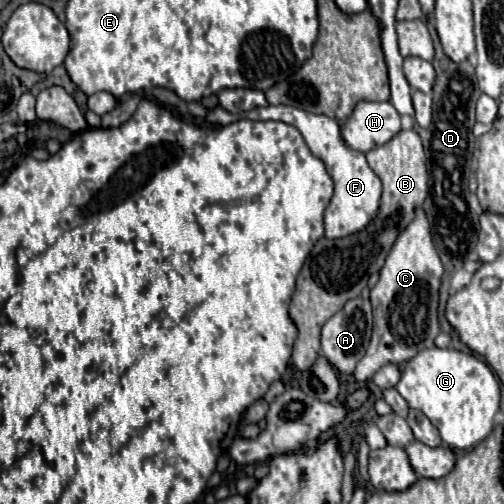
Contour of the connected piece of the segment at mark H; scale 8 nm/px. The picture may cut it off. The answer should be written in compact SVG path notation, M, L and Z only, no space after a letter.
M358 102L352 116L342 124L342 138L346 140L346 144L354 150L360 152L368 152L376 146L386 144L392 136L396 136L400 132L400 114L396 112L396 108L390 102Z

